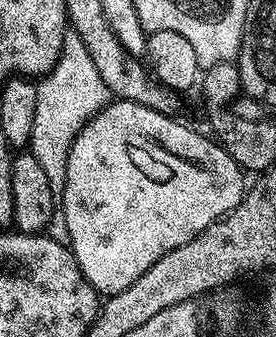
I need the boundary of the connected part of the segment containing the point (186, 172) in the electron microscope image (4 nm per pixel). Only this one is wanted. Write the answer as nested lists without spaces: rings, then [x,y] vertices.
[[[116,99],[106,108],[95,113],[71,144],[65,190],[61,201],[61,206],[65,210],[65,226],[69,230],[69,247],[71,253],[75,255],[75,261],[83,277],[95,287],[96,292],[104,297],[116,296],[118,292],[125,290],[133,282],[137,282],[137,278],[141,278],[141,274],[145,274],[149,266],[153,266],[162,256],[169,254],[169,250],[177,246],[185,246],[194,236],[201,234],[201,230],[205,230],[212,222],[220,220],[226,212],[233,210],[243,197],[245,172],[239,164],[210,135],[202,136],[201,133],[194,132],[189,125],[174,120],[175,118],[174,115],[166,112],[149,110],[149,106],[141,106],[132,100]]]

